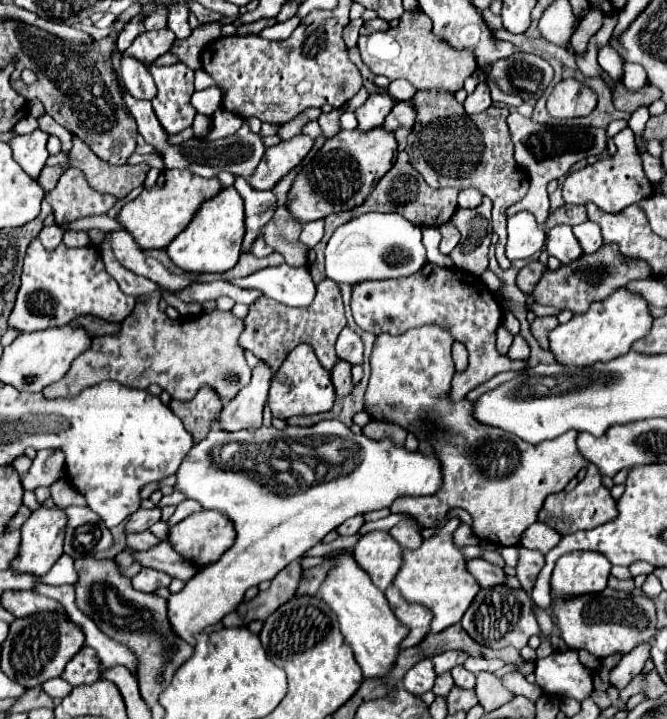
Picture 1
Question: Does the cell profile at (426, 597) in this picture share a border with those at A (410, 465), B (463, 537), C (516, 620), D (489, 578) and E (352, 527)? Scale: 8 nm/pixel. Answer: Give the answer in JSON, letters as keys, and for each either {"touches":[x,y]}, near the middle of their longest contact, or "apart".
{"A":"apart","B":{"touches":[453,537]},"C":{"touches":[470,605]},"D":{"touches":[472,575]},"E":"apart"}

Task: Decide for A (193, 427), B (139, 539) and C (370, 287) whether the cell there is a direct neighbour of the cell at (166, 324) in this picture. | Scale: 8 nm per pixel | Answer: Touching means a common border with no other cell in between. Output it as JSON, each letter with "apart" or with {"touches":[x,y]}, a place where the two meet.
{"A":{"touches":[198,391]},"B":"apart","C":"apart"}

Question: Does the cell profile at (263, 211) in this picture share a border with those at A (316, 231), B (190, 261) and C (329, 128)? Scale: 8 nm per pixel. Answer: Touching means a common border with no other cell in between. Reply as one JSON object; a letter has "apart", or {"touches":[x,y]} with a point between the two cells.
{"A":"apart","B":{"touches":[244,215]},"C":"apart"}

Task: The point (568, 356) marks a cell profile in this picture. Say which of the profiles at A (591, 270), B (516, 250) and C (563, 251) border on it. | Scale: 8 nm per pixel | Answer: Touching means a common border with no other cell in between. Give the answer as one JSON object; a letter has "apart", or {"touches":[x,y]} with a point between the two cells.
{"A":{"touches":[598,300]},"B":"apart","C":"apart"}

